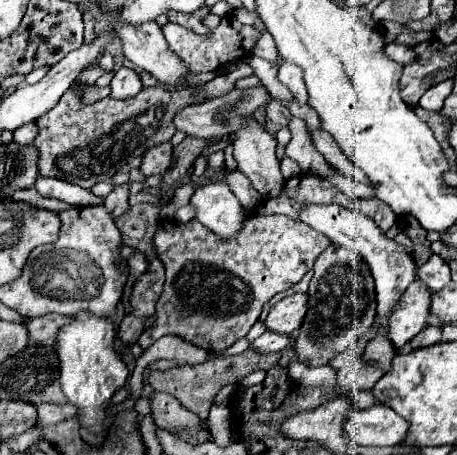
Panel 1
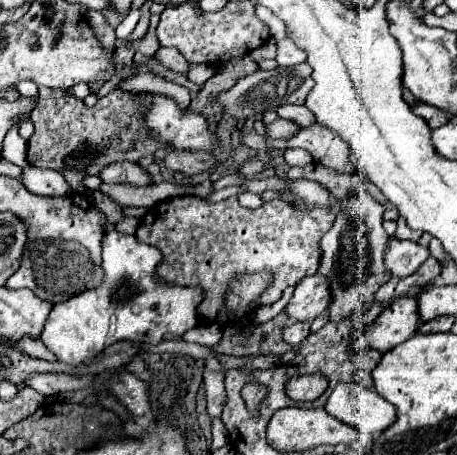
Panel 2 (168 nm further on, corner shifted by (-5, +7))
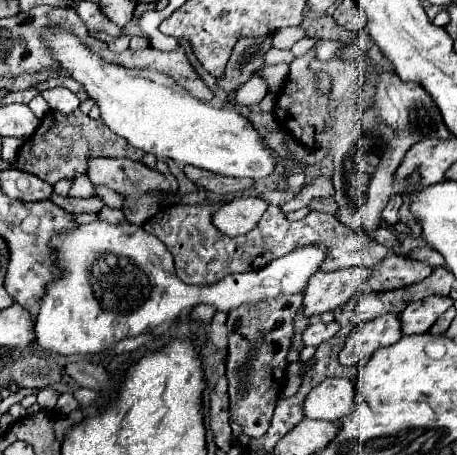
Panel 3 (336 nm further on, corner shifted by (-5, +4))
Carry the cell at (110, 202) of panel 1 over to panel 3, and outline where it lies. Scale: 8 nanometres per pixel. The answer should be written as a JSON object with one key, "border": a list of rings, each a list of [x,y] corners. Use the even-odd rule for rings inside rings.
{"border":[[[92,158],[90,168],[88,168],[88,178],[94,186],[108,186],[114,192],[124,194],[126,204],[124,204],[122,210],[124,210],[128,222],[138,226],[142,226],[148,218],[152,218],[165,205],[161,198],[146,196],[146,192],[150,192],[150,190],[176,192],[178,190],[178,182],[172,174],[160,174],[160,172],[144,166],[142,162],[132,162],[128,158]]]}

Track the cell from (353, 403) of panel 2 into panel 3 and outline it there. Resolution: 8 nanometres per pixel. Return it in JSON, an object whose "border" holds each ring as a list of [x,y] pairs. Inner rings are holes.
{"border":[[[326,378],[304,402],[304,414],[316,420],[340,424],[350,412],[354,412],[354,384],[348,378]]]}

